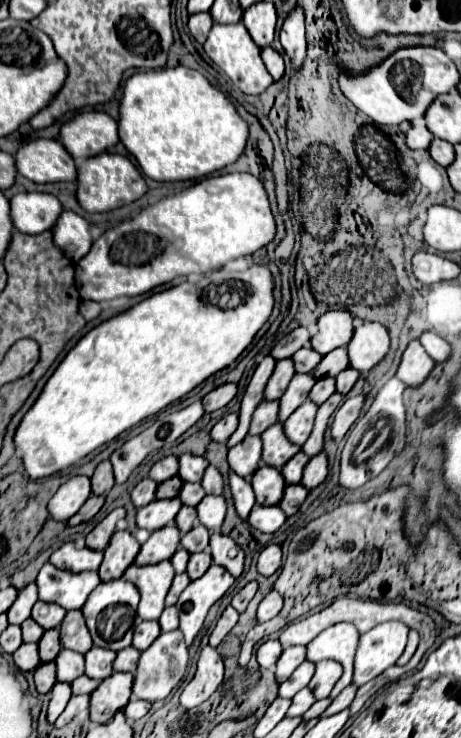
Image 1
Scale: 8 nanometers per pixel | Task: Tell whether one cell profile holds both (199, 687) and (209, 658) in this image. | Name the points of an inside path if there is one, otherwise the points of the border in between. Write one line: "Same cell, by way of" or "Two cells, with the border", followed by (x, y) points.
Same cell, by way of (203, 673)

